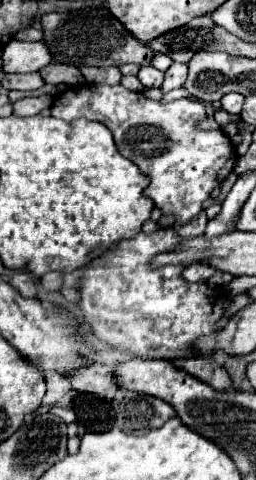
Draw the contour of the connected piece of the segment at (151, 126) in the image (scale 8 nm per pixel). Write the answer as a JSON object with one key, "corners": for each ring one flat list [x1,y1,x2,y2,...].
{"corners":[[121,83,111,87,83,85,59,95,53,101,51,115,65,121,83,117,109,127,119,153,147,175,149,185,143,195,149,197,163,215,175,217,173,227,183,227,195,219,203,211,203,203,211,197,211,191,221,185,235,165,235,149,227,135,221,129,203,129,201,121,207,121,207,111,191,99,163,103,129,91]]}

